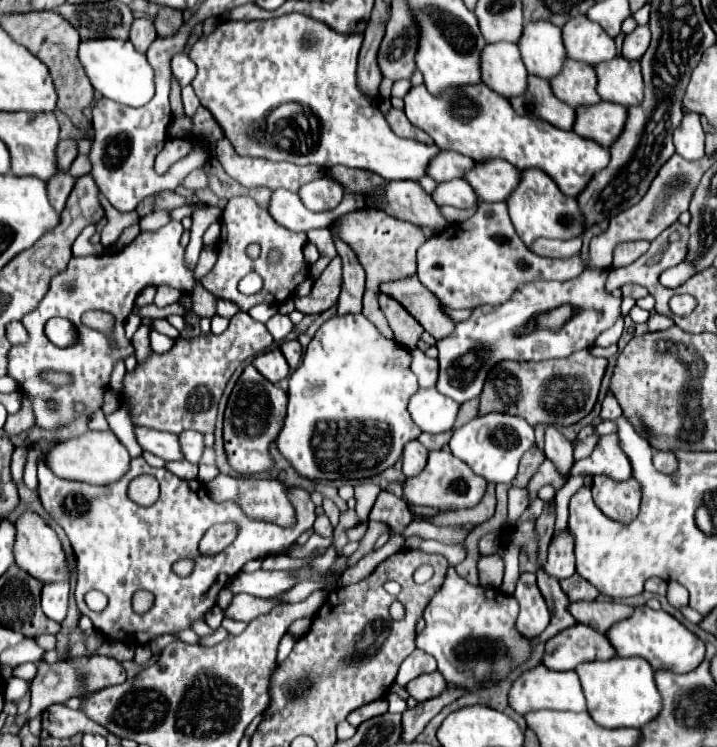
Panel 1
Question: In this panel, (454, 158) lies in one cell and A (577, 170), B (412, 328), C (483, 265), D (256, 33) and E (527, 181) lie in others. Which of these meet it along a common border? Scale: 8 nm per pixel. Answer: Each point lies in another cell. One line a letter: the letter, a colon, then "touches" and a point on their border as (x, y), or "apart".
A: touches (459, 152)
B: apart
C: apart
D: touches (429, 160)
E: apart

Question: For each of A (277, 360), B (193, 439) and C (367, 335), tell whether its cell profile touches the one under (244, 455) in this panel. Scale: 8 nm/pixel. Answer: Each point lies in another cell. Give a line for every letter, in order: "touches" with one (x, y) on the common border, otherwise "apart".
A: touches (262, 374)
B: apart
C: touches (285, 416)

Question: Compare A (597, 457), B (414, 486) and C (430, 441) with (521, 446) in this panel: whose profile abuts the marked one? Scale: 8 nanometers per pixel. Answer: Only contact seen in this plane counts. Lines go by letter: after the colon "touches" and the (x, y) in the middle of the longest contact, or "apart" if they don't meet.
A: apart
B: touches (468, 466)
C: touches (450, 437)

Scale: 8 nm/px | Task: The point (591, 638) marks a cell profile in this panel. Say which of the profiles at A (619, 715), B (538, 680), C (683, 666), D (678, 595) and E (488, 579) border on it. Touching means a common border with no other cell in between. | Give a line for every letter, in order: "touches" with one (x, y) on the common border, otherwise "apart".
A: touches (594, 660)
B: touches (556, 670)
C: touches (610, 643)
D: apart
E: apart

